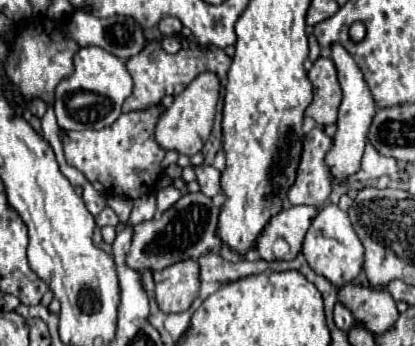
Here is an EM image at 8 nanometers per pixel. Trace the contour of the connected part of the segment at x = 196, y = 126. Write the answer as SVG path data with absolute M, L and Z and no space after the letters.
M203 72L179 96L175 96L175 102L163 112L155 130L155 138L159 146L165 150L177 150L179 154L185 154L185 156L197 154L207 142L211 132L213 112L217 106L217 92L219 92L217 76L211 72Z

